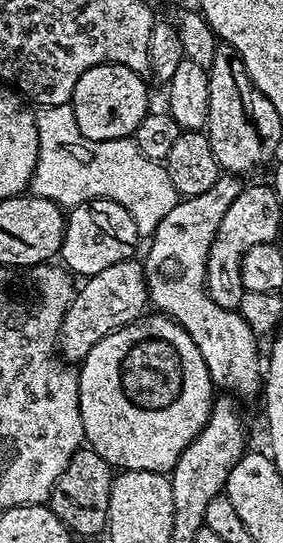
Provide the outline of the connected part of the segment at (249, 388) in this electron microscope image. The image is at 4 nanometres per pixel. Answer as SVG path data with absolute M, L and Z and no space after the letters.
M225 173L217 178L215 185L211 185L211 189L207 189L207 193L182 198L175 205L175 209L171 209L171 213L167 213L167 217L163 217L163 221L159 221L155 233L151 236L150 243L153 244L150 245L145 259L143 258L145 284L149 290L150 304L160 314L174 319L189 334L191 341L195 341L199 353L203 353L203 361L207 365L209 376L213 379L214 388L221 390L222 387L225 390L222 392L228 393L238 400L253 399L256 395L258 398L262 394L263 355L257 352L259 337L253 332L251 325L247 325L247 321L243 321L240 310L220 308L211 299L205 278L207 277L208 251L211 249L212 242L215 241L216 231L219 229L227 209L235 201L235 197L239 197L241 190L243 190L242 180Z

